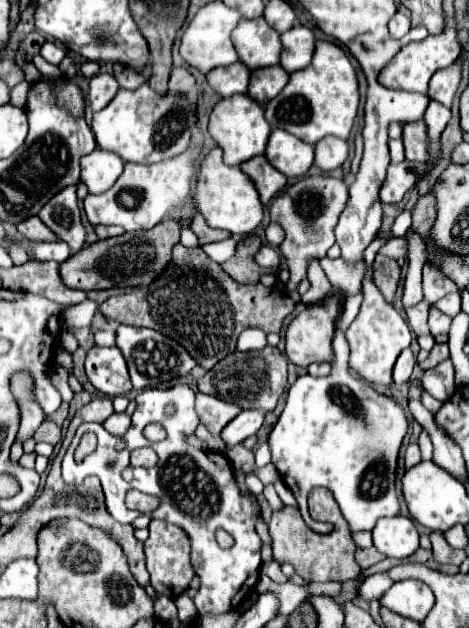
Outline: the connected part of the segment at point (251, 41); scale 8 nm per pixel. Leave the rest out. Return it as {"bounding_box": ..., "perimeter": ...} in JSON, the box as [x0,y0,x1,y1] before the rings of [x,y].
{"bounding_box":[233,19,281,71],"perimeter":[[[241,19],[241,25],[233,31],[233,43],[237,45],[239,59],[253,71],[265,65],[277,65],[281,57],[279,33],[259,19]]]}

